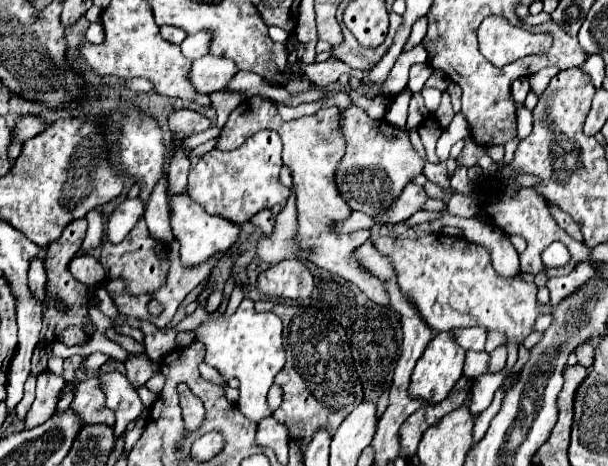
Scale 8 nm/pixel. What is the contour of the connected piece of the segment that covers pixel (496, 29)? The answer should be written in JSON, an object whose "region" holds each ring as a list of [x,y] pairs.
{"region":[[[486,17],[478,27],[480,53],[496,67],[503,67],[532,53],[546,53],[552,45],[548,35],[534,35],[514,27],[504,17]]]}

